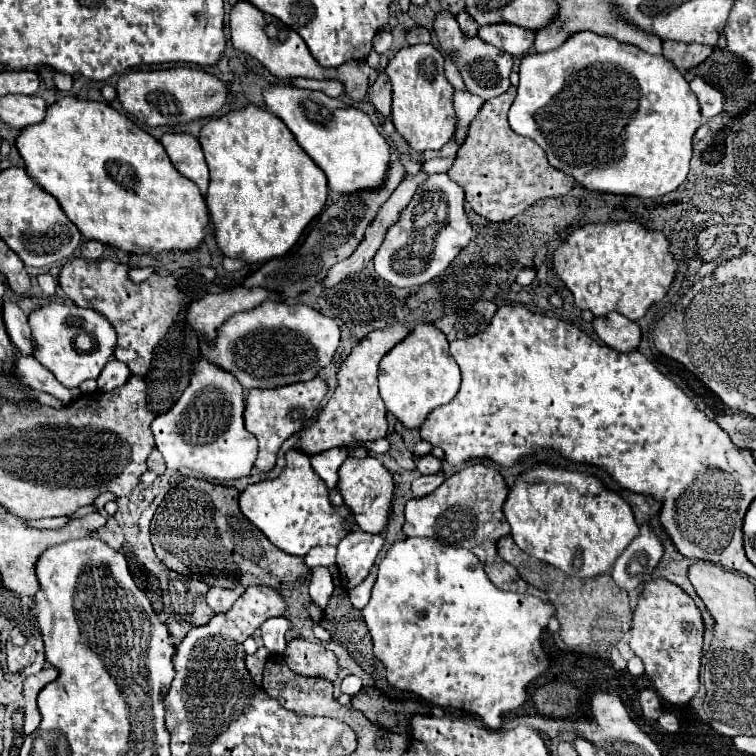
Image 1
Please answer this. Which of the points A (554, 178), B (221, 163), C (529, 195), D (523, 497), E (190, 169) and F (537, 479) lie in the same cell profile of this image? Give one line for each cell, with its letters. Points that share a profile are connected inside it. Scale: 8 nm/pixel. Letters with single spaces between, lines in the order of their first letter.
A C
B
D F
E

